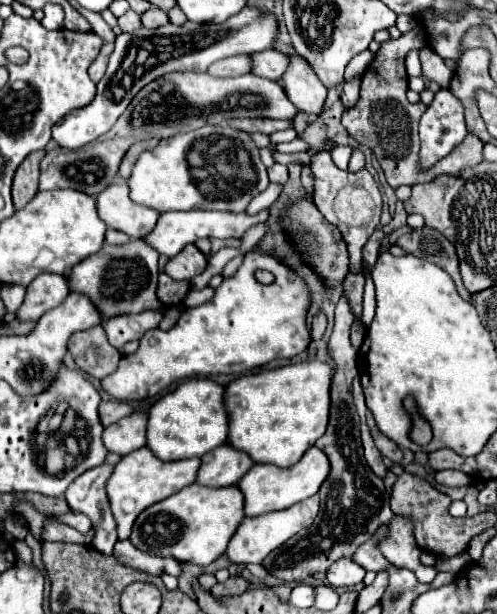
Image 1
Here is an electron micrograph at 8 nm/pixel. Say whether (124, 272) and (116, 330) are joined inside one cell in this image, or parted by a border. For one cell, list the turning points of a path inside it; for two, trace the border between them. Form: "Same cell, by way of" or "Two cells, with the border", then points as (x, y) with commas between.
Two cells, with the border (103, 322), (106, 322), (107, 320), (113, 320), (114, 317), (126, 316), (127, 314), (143, 313), (149, 310), (163, 312)

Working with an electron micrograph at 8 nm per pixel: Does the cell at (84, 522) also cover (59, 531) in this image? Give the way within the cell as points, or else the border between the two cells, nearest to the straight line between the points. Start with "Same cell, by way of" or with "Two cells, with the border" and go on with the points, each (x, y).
Two cells, with the border (54, 516), (58, 521), (67, 523), (80, 533), (88, 534), (93, 530)

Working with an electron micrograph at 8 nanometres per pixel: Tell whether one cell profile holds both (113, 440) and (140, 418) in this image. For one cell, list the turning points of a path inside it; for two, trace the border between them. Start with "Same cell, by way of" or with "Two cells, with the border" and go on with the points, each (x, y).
Same cell, by way of (131, 437)

